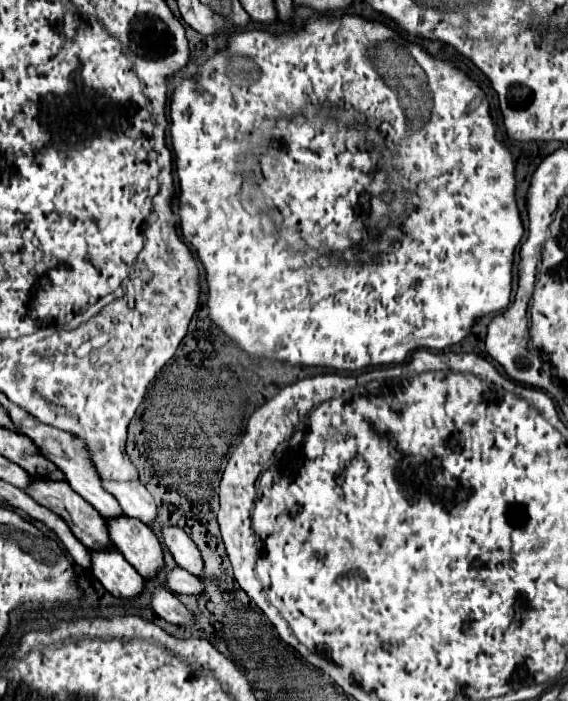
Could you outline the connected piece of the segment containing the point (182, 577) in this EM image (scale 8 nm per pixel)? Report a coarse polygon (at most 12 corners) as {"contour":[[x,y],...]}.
{"contour":[[183,568],[167,572],[167,584],[175,594],[201,596],[205,584]]}

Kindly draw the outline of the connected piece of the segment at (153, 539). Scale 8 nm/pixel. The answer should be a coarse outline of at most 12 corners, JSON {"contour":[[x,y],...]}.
{"contour":[[129,516],[107,520],[115,548],[151,580],[163,570],[159,536]]}

